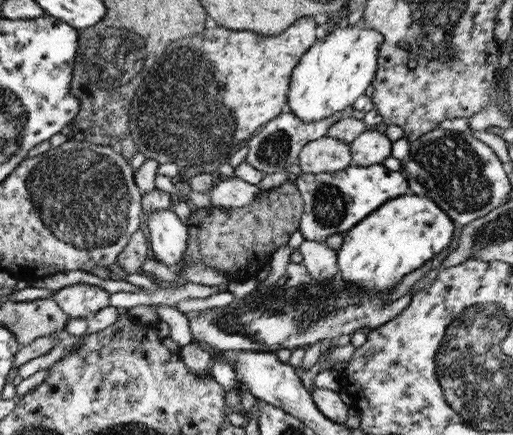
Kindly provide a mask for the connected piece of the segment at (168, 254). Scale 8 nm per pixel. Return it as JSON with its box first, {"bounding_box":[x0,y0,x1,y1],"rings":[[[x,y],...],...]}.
{"bounding_box":[147,208,188,271],"rings":[[[167,208],[151,211],[147,219],[154,257],[171,271],[179,271],[187,250],[188,227],[172,209]]]}

